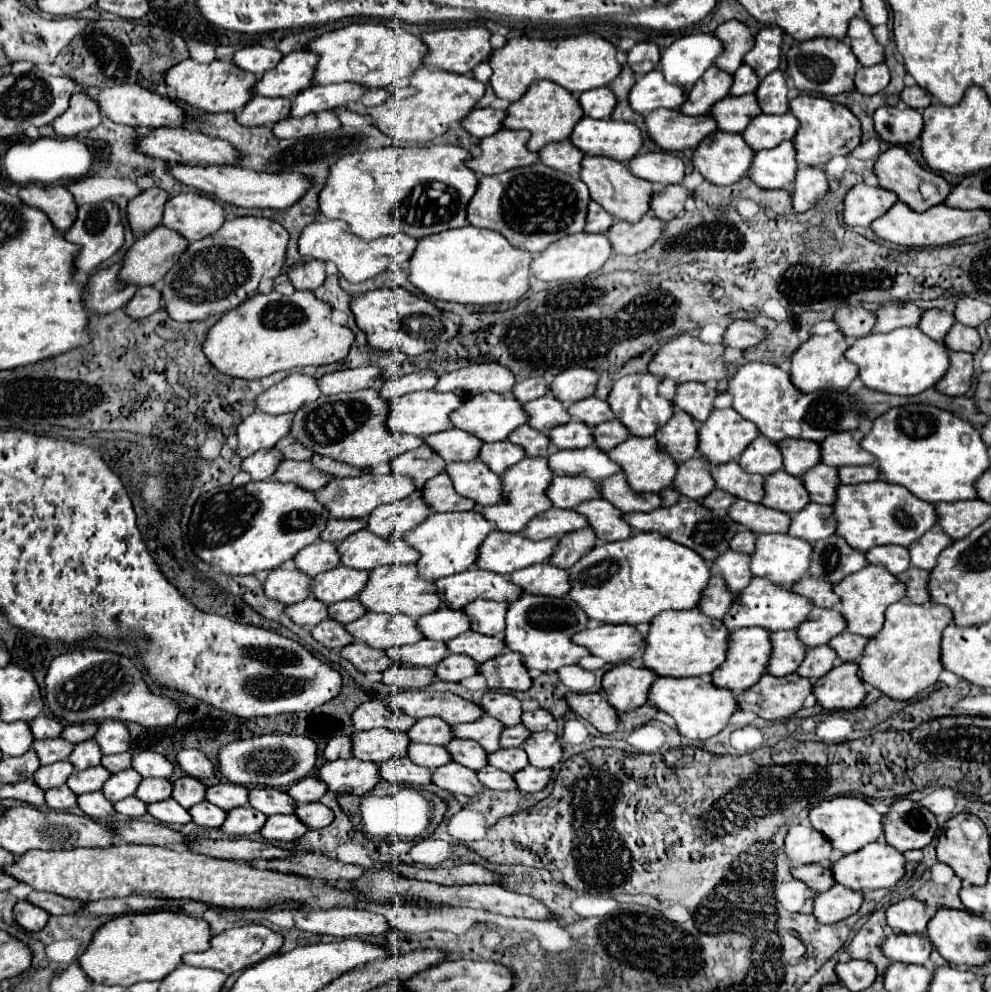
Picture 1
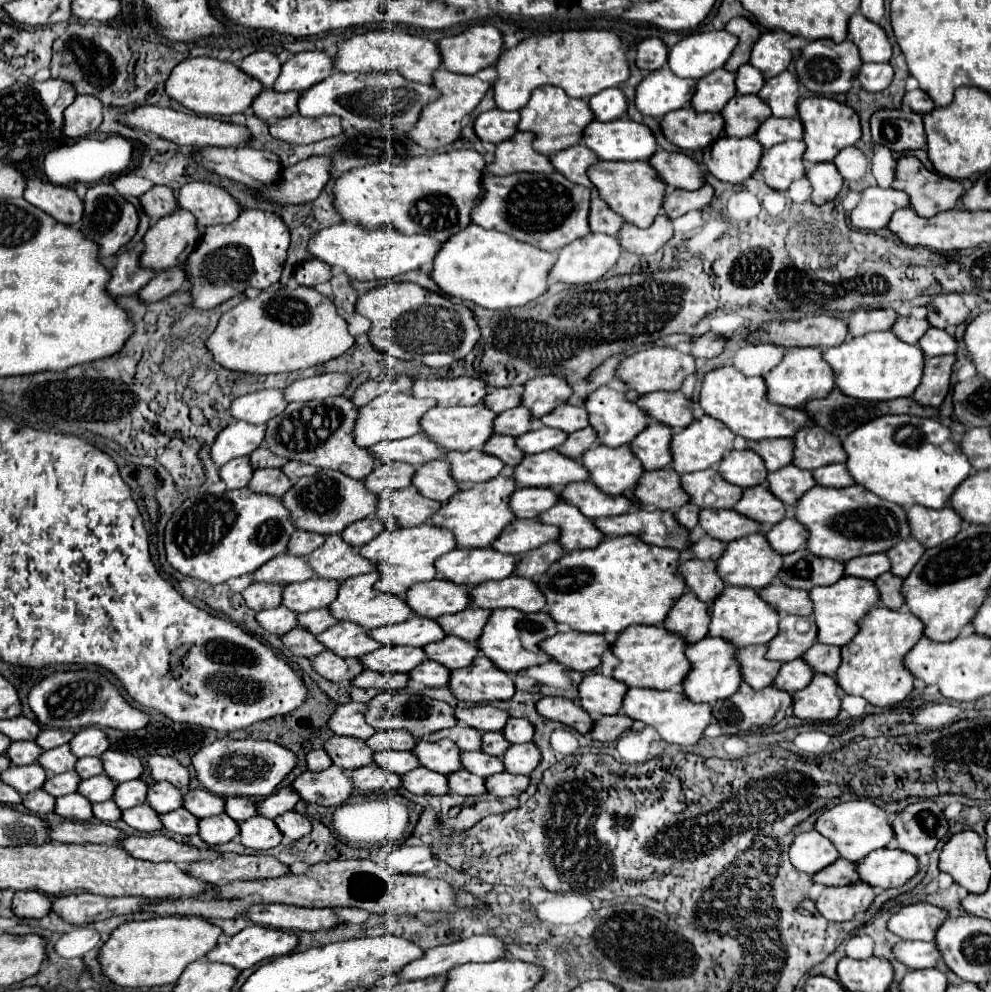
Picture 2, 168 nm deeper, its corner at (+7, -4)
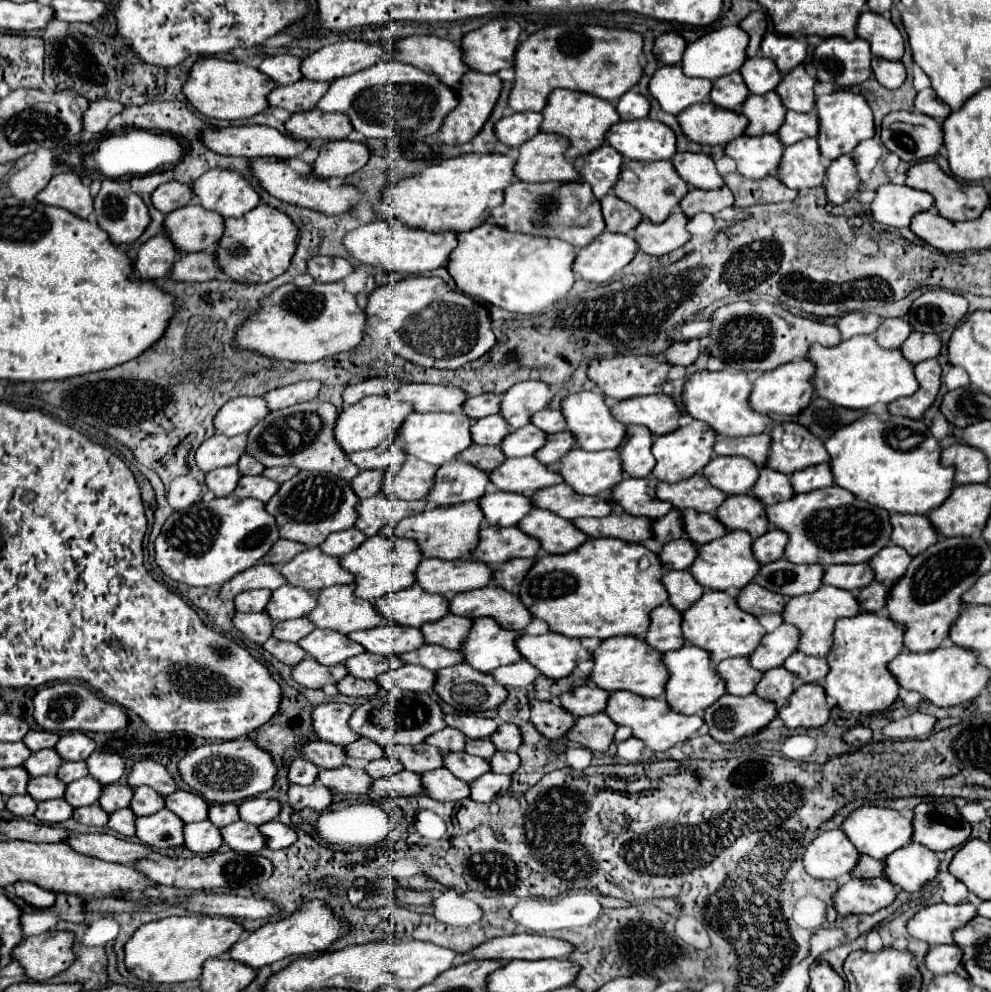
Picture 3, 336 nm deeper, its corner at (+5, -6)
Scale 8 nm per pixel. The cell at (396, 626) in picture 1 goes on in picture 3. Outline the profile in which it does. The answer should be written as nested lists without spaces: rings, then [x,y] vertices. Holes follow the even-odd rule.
[[[314,630],[302,640],[298,640],[298,644],[310,658],[314,658],[324,666],[342,664],[350,656],[356,656],[362,652],[358,644],[350,642],[344,634],[338,634],[334,630]]]

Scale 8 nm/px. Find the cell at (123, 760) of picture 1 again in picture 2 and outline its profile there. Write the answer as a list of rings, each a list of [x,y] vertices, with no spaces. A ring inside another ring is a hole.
[[[80,758],[80,760],[76,762],[76,772],[78,772],[82,778],[92,778],[92,776],[104,774],[104,766],[102,766],[100,758]]]

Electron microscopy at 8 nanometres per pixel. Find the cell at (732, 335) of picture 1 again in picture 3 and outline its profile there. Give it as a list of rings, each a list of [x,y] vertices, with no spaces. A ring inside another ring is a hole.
[[[682,340],[682,342],[674,342],[672,346],[668,346],[662,356],[668,364],[674,366],[690,366],[696,356],[700,354],[700,342],[698,340]]]

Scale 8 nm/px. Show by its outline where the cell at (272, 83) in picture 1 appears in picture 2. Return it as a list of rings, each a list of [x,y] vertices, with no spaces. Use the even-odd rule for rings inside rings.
[[[298,52],[282,64],[280,76],[274,82],[276,92],[306,92],[316,82],[334,74],[332,56],[326,52]]]

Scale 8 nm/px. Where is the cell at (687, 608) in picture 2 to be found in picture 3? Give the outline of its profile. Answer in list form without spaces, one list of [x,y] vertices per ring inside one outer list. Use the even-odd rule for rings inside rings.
[[[662,604],[650,612],[650,628],[646,632],[644,642],[650,644],[658,652],[678,650],[686,644],[680,630],[682,614],[676,612],[670,604]]]

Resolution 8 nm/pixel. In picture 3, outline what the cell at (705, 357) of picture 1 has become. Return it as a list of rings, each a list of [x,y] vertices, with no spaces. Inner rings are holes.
[[[614,356],[614,358],[594,358],[588,364],[588,378],[602,390],[605,403],[612,407],[626,398],[642,396],[642,394],[656,394],[660,386],[668,378],[670,364],[658,360],[654,356]]]

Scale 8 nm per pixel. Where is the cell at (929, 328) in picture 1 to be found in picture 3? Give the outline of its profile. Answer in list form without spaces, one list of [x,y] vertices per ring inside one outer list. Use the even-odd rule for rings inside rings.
[[[886,318],[876,328],[874,338],[878,340],[878,344],[882,348],[892,350],[892,348],[900,348],[902,342],[910,336],[910,332],[912,332],[912,328],[910,328],[910,324],[906,320],[902,320],[902,318]]]

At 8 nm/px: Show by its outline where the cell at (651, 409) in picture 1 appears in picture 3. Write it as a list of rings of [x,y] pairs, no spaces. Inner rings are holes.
[[[576,392],[568,394],[562,404],[560,412],[566,418],[566,430],[574,434],[578,448],[588,450],[588,452],[598,452],[598,450],[616,450],[618,444],[622,444],[626,436],[626,426],[616,422],[614,416],[610,414],[608,406],[604,404],[604,396],[600,392]]]

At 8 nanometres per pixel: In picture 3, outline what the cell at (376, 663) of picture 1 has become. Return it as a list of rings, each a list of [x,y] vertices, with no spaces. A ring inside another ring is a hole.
[[[304,658],[300,664],[292,668],[292,678],[304,688],[322,688],[326,684],[336,684],[346,676],[346,668],[338,666],[322,666],[312,658]]]

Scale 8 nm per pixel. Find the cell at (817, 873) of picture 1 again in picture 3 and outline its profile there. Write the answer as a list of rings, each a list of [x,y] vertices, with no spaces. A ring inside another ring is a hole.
[[[862,856],[852,874],[858,876],[858,878],[874,878],[874,876],[882,876],[882,868],[884,868],[882,860],[874,860],[870,856]]]

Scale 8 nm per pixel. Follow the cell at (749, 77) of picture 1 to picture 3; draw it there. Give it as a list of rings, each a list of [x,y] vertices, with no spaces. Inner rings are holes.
[[[764,56],[748,58],[746,64],[742,66],[740,74],[752,94],[766,94],[766,92],[774,90],[778,86],[778,82],[782,80],[782,74],[778,72],[774,60],[764,58]]]

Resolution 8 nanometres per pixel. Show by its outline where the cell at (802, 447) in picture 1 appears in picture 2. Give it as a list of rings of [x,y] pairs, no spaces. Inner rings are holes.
[[[776,438],[776,440],[762,440],[762,442],[748,442],[756,454],[762,456],[768,472],[780,470],[792,464],[792,438]]]

